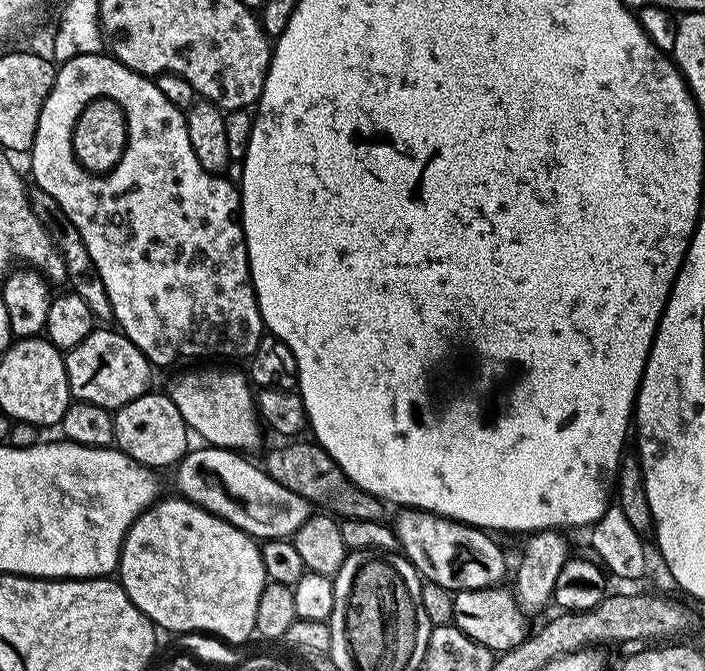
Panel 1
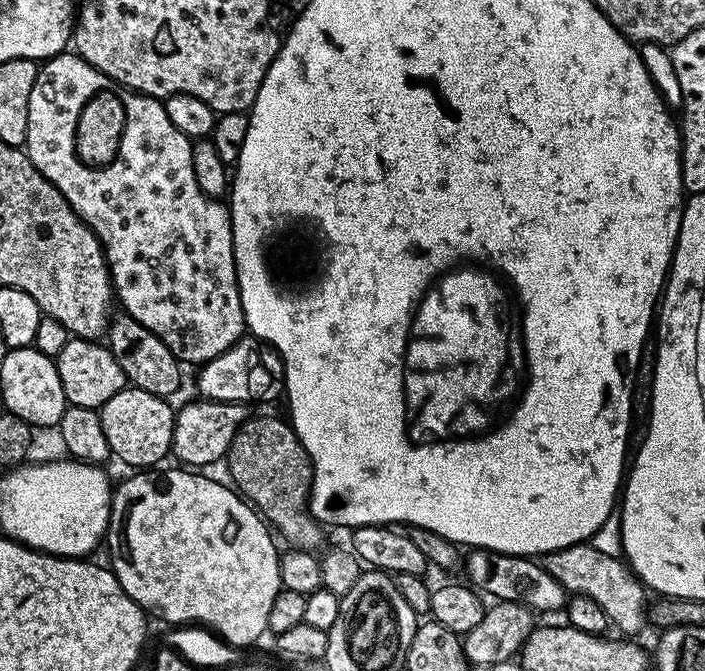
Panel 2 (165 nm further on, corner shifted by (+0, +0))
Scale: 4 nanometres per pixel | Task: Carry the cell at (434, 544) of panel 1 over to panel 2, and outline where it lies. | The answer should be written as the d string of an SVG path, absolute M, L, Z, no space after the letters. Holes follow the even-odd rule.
M471 549L464 560L469 583L479 591L488 592L494 600L503 603L524 604L533 611L560 611L567 605L568 593L547 570L533 559L525 556L506 555L502 552L488 552L487 549Z

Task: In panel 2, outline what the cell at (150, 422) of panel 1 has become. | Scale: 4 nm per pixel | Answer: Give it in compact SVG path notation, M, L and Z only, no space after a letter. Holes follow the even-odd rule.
M133 386L118 390L118 394L110 398L110 402L98 409L112 456L129 464L129 469L132 470L148 470L159 465L156 463L172 451L176 414L173 405L168 404L170 403L165 397L155 396Z

